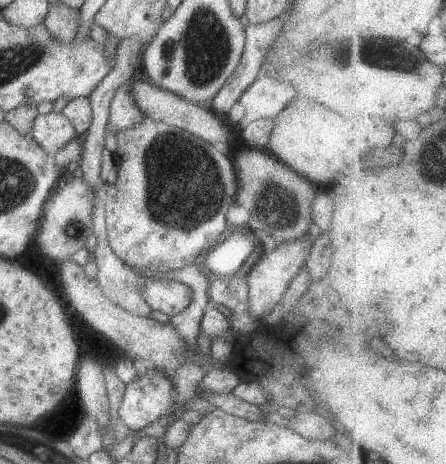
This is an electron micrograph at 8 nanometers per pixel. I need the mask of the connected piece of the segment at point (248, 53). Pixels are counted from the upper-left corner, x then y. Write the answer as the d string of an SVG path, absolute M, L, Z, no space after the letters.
M280 14L269 22L244 27L245 42L241 60L231 76L227 77L219 92L207 104L207 108L211 112L225 118L225 114L239 100L243 90L259 76L257 72L261 68L263 56L279 36L287 18L289 18L288 15Z

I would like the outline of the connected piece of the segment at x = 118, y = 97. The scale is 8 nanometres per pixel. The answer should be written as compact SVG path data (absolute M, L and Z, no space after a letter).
M131 80L121 84L113 93L108 110L108 124L116 131L129 130L137 122L141 124L143 114L131 98Z

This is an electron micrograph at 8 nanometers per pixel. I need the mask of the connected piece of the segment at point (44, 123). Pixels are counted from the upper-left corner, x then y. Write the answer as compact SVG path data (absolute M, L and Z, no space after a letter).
M51 111L35 115L29 135L52 157L62 146L75 138L77 133L61 112Z

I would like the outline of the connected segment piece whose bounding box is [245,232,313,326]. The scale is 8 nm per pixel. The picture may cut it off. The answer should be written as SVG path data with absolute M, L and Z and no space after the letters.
M308 232L295 240L277 242L275 250L271 250L269 254L262 254L245 276L248 288L247 306L251 308L249 314L253 314L261 326L263 325L263 316L271 312L271 308L279 302L279 298L287 289L289 280L292 280L297 272L304 267L305 259L311 250L312 239Z

